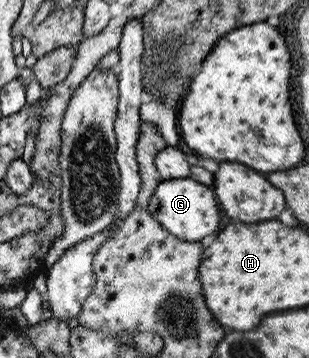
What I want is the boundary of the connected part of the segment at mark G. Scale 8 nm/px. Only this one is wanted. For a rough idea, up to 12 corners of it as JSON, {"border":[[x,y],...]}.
{"border":[[162,180],[146,210],[177,239],[219,227],[211,189]]}

